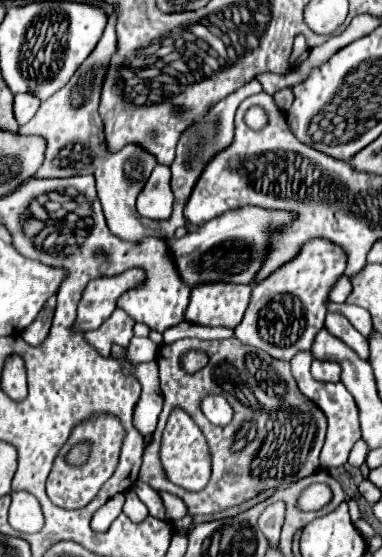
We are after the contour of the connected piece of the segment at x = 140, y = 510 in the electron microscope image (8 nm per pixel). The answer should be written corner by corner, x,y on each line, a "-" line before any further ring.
128,490
126,492
126,504
124,504
124,514
132,520
132,522
140,522
140,520
146,520
148,518
148,508
140,502
140,498
136,496
134,490

